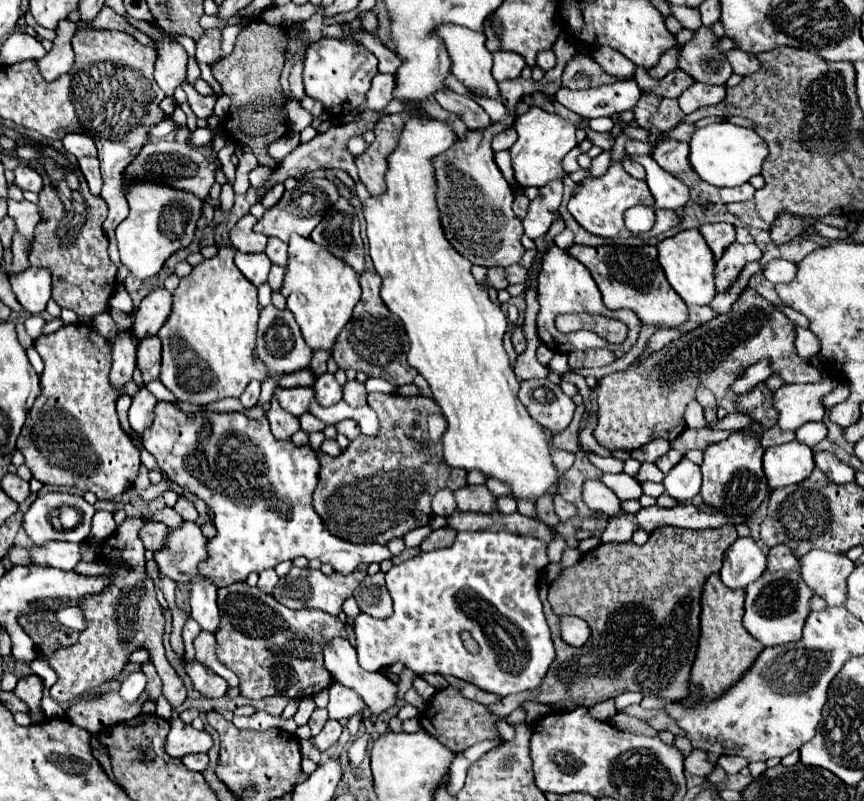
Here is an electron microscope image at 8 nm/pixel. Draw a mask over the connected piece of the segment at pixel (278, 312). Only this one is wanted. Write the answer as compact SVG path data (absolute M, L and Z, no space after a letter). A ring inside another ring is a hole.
M275 305L263 307L259 315L259 329L257 329L257 357L267 367L267 379L261 383L261 399L257 405L263 405L265 401L271 399L283 375L291 375L295 371L305 369L311 361L311 355L313 351L305 347L305 341L301 339L301 331L293 319L293 313L289 309L277 309Z

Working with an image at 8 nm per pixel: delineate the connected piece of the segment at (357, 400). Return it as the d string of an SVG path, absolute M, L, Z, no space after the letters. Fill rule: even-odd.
M347 381L343 387L343 401L347 401L351 407L353 405L363 405L367 401L367 391L363 385L357 381Z

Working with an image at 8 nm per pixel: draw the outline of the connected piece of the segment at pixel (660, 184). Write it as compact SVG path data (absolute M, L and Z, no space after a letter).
M643 155L641 159L635 159L641 163L647 171L647 185L651 189L651 195L655 197L655 207L661 209L681 209L689 199L689 189L667 171L661 171L657 163L653 163L653 157Z

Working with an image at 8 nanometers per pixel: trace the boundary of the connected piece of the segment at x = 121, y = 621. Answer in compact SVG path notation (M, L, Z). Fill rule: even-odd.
M127 517L117 527L117 531L103 543L99 545L91 545L87 541L79 543L83 561L87 563L101 561L109 567L105 575L111 579L111 583L99 595L87 595L81 599L79 609L85 617L87 627L85 631L81 631L79 641L71 647L61 647L49 657L43 657L59 677L57 683L51 687L51 699L55 699L57 703L75 701L83 697L83 693L87 693L91 687L107 685L125 669L125 665L129 663L129 655L143 647L147 647L147 651L153 655L155 669L162 680L162 694L165 699L169 697L167 701L171 707L173 709L179 707L187 697L181 677L165 659L165 649L163 649L165 615L157 601L155 583L145 569L145 547L139 537L143 525L145 525L143 517Z

